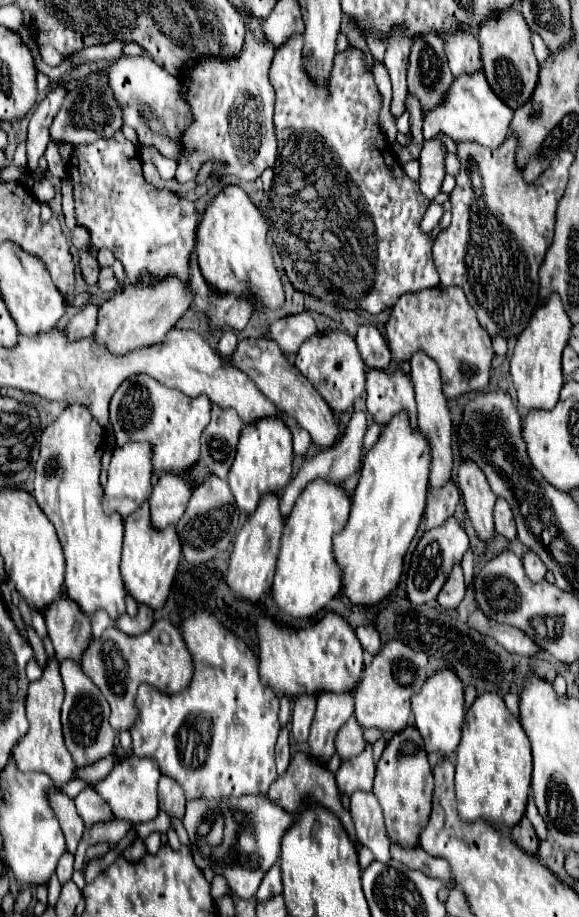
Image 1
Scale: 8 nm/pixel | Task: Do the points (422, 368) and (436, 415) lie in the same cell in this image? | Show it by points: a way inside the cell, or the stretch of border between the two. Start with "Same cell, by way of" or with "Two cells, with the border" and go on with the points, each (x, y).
Same cell, by way of (424, 392)

